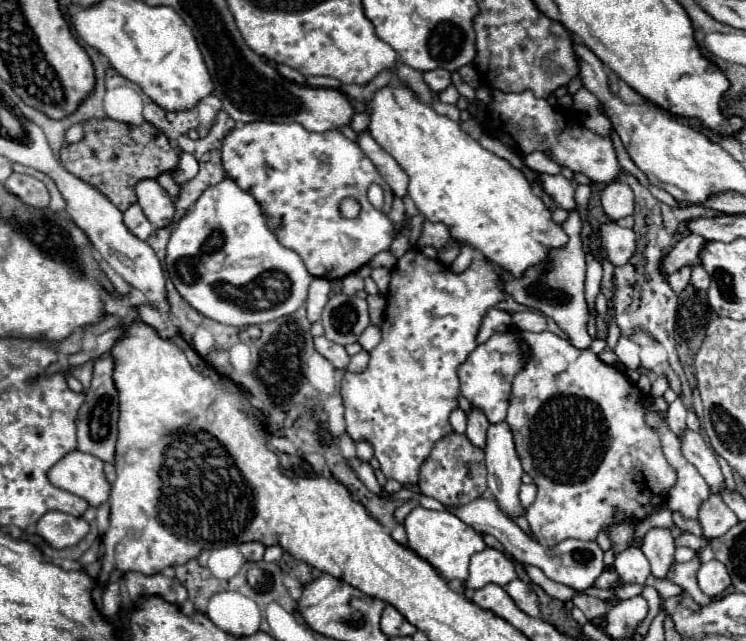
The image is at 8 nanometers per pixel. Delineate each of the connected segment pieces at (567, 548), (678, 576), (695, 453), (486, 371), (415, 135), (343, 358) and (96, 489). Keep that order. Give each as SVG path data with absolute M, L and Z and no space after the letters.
M483 495L475 501L471 501L469 505L461 505L461 507L445 507L445 511L453 513L455 517L459 517L463 523L471 525L473 529L481 531L481 533L489 533L495 539L499 539L503 543L503 547L521 563L529 563L539 567L549 579L563 583L571 589L583 591L593 587L595 579L601 575L603 571L603 551L599 549L599 545L595 541L581 541L581 539L565 539L559 545L553 547L545 547L539 545L537 541L533 541L531 537L527 537L507 515L503 515L499 511L499 507L495 505L495 499L491 495Z
M697 551L697 555L695 555L691 561L687 561L687 563L675 563L675 565L671 567L669 579L671 579L673 583L681 585L681 587L693 597L695 603L699 603L699 605L709 605L713 599L707 597L707 595L703 595L703 591L699 589L699 585L697 585L697 581L695 581L695 573L697 573L697 571L699 571L699 551Z
M687 429L681 439L681 451L683 451L685 459L689 463L693 463L697 467L697 471L701 473L701 477L707 481L711 493L721 493L725 489L725 479L723 479L721 467L717 463L717 457L699 433Z
M517 331L495 333L487 343L477 345L477 349L467 357L467 361L459 367L461 379L461 395L469 399L469 403L485 413L489 423L503 423L509 407L511 385L515 375L525 365L525 349Z
M383 87L369 101L369 107L369 131L381 149L385 149L409 175L409 197L415 201L419 213L427 221L445 223L457 243L471 245L473 249L481 251L487 261L495 263L517 279L523 277L529 267L539 265L551 249L567 245L567 233L559 223L553 221L553 215L545 207L543 199L533 193L533 187L523 171L515 169L509 161L497 157L495 153L483 149L459 127L459 123L435 113L429 105L421 103L409 87Z
M315 337L315 349L337 369L347 369L349 365L349 355L343 345L337 345L329 341L327 337Z
M71 451L49 471L49 481L85 499L91 507L101 507L109 501L111 485L103 473L103 461L87 453Z

